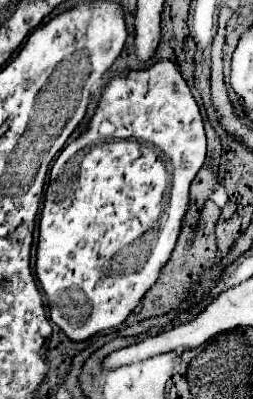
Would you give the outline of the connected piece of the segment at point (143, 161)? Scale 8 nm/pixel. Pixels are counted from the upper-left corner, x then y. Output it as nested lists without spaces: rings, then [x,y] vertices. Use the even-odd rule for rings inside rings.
[[[161,59],[161,61],[155,61],[153,65],[149,65],[145,69],[125,69],[119,77],[113,77],[105,85],[105,89],[101,93],[101,99],[97,103],[97,109],[93,113],[87,129],[73,143],[69,143],[53,162],[53,169],[49,173],[49,181],[45,185],[43,211],[41,211],[41,219],[39,219],[39,243],[37,243],[35,271],[37,271],[37,279],[39,279],[39,283],[41,283],[41,287],[47,295],[47,301],[49,301],[51,321],[55,325],[59,325],[69,339],[83,341],[83,339],[87,339],[95,333],[101,333],[105,329],[121,325],[127,319],[127,315],[135,309],[137,301],[145,295],[145,291],[157,281],[159,269],[169,261],[171,251],[175,247],[175,241],[177,241],[177,235],[179,235],[179,229],[181,229],[181,219],[183,219],[183,215],[187,211],[187,205],[189,205],[189,197],[187,197],[189,195],[189,185],[191,185],[193,177],[197,175],[199,167],[204,163],[205,139],[207,137],[205,137],[205,125],[203,125],[201,109],[199,109],[195,97],[191,95],[185,77],[181,75],[181,71],[177,69],[177,65],[173,61]],[[136,139],[149,141],[149,144],[140,143]],[[103,269],[115,271],[115,275],[103,275]]]

